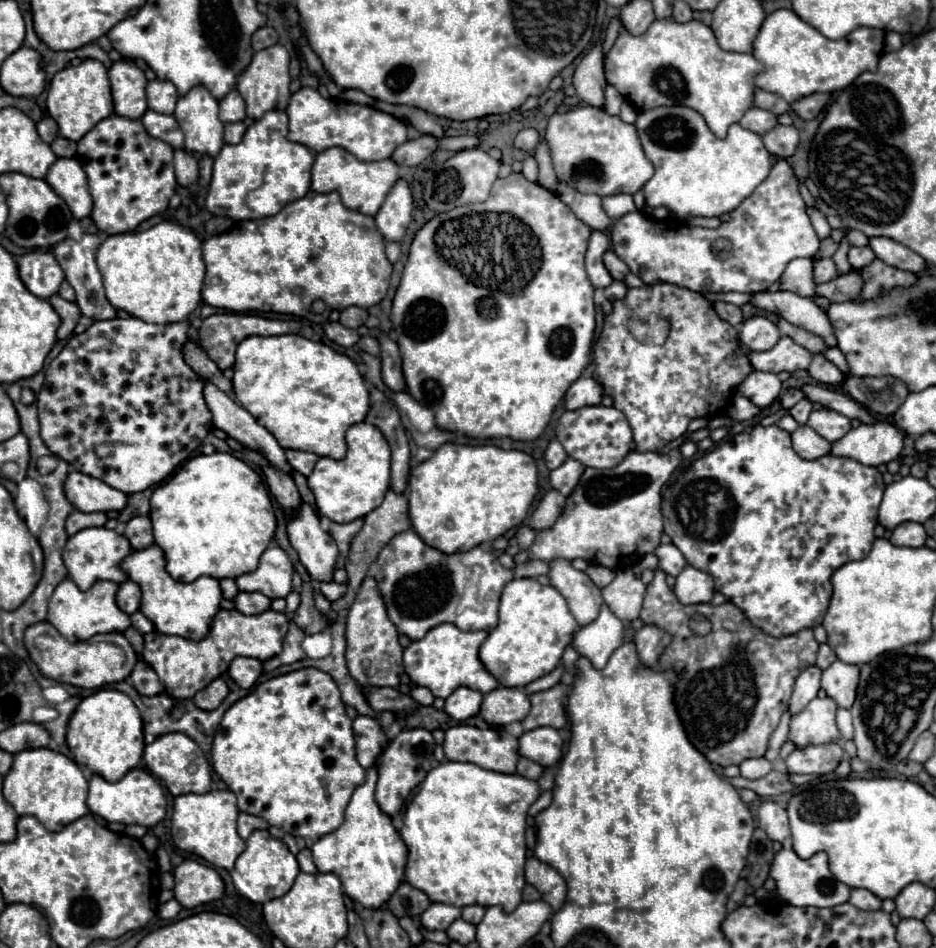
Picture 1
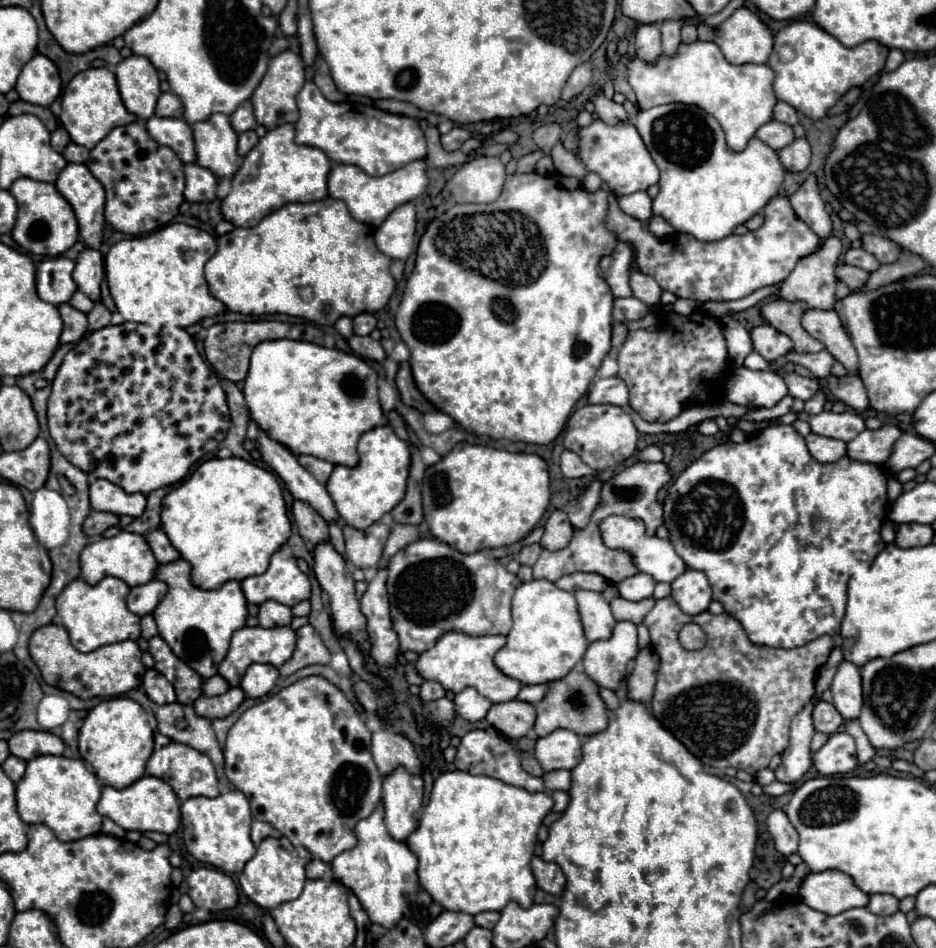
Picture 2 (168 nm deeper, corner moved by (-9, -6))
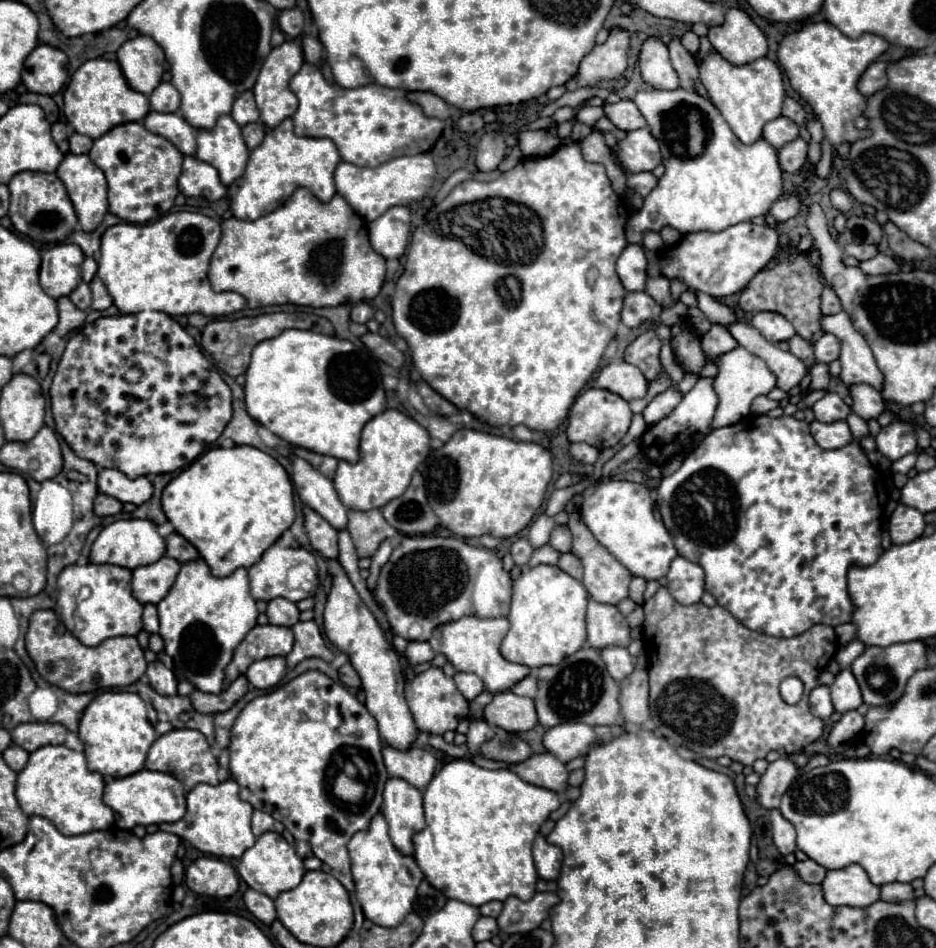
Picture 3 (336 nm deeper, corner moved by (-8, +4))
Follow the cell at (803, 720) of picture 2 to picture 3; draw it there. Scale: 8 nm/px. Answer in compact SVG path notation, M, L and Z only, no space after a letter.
M781 757L781 759L769 763L767 771L761 775L761 779L755 787L755 791L757 791L755 801L767 811L777 809L781 795L789 789L795 775L797 775L797 767L787 757Z

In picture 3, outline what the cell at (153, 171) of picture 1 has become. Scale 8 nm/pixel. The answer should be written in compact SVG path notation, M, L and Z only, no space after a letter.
M123 123L99 137L89 157L105 173L109 183L109 209L129 223L147 223L165 215L179 193L177 179L183 155L161 135L153 135L143 123Z

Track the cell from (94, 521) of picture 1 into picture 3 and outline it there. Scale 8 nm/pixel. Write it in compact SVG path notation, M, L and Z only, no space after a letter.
M99 493L97 499L95 499L95 513L99 517L105 517L105 515L117 515L119 511L123 509L123 503L115 497L109 497L105 493Z

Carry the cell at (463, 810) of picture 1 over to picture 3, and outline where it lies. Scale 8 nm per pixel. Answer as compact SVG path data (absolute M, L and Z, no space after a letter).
M469 759L447 763L427 785L423 793L423 811L427 827L413 837L415 861L425 873L425 879L439 889L447 899L457 899L475 907L489 901L505 901L509 895L531 899L537 885L537 869L531 855L531 845L539 827L551 811L559 809L561 799L555 791L523 781L511 769L481 769Z

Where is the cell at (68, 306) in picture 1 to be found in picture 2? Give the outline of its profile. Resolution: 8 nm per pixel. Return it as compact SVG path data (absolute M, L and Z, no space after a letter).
M68 303L58 305L58 311L60 311L62 321L64 321L64 331L62 331L60 343L76 343L76 341L80 341L86 335L86 331L88 331L86 313L74 309Z

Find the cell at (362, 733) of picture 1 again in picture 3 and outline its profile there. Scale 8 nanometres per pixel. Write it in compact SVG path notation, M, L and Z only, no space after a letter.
M389 745L383 747L383 759L385 767L389 771L389 777L399 777L411 783L417 789L425 789L429 781L433 779L437 759L419 747L411 747L407 751L391 749Z

